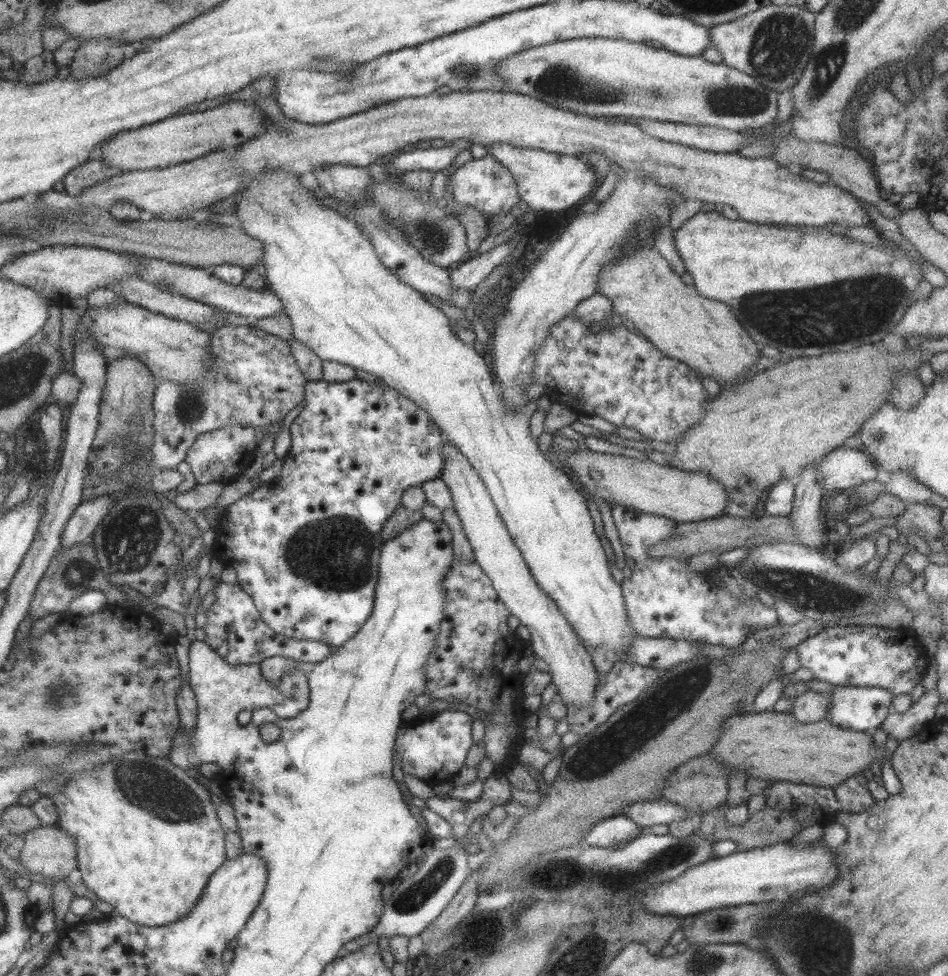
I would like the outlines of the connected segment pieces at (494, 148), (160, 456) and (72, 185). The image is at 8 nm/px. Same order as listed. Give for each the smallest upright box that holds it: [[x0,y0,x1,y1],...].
[[486,143,596,215],[149,326,306,474],[59,157,119,196]]

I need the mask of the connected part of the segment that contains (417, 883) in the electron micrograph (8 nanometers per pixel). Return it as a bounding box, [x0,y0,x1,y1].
[338,845,470,957]

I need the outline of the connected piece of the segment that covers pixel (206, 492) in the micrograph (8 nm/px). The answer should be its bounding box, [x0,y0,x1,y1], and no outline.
[174,483,225,514]

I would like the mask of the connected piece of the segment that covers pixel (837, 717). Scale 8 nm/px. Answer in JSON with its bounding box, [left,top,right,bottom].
[823,685,892,732]

